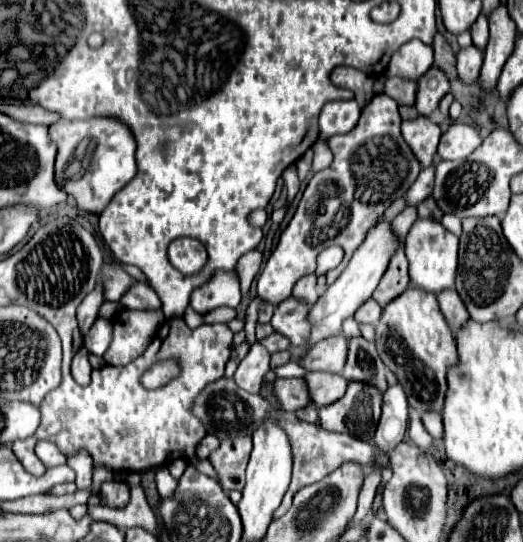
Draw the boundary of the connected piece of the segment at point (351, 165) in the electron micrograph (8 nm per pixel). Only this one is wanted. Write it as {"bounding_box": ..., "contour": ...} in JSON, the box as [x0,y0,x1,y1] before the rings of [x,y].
{"bounding_box":[257,93,421,305],"contour":[[[381,93],[381,95],[375,95],[371,99],[371,103],[361,111],[361,117],[359,117],[359,123],[355,125],[355,129],[351,129],[345,135],[333,135],[333,137],[325,139],[325,143],[333,151],[335,159],[329,169],[323,169],[313,175],[313,179],[309,181],[309,185],[299,201],[299,207],[297,207],[293,219],[289,221],[287,229],[281,233],[277,249],[267,259],[263,271],[257,279],[257,293],[261,299],[269,301],[271,305],[277,305],[279,301],[291,297],[293,285],[303,275],[313,273],[313,261],[317,259],[317,255],[329,245],[341,245],[345,249],[345,259],[341,261],[341,265],[337,269],[327,271],[327,275],[325,275],[327,283],[333,283],[339,277],[339,273],[345,269],[345,265],[349,263],[355,249],[365,241],[367,231],[381,219],[385,209],[395,199],[399,199],[407,193],[409,185],[417,179],[421,165],[419,165],[419,161],[415,161],[411,149],[407,149],[407,143],[403,141],[399,127],[401,127],[401,115],[399,115],[395,101],[391,97],[387,97],[385,93]]]}

